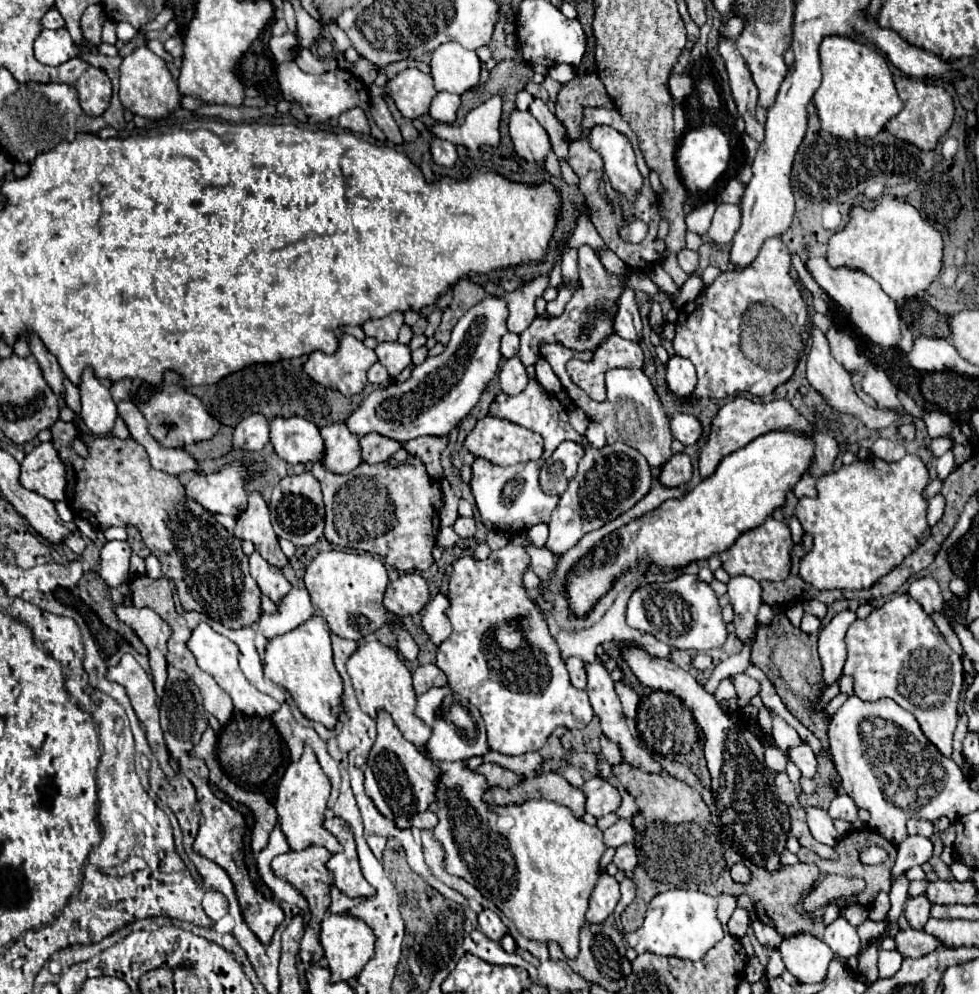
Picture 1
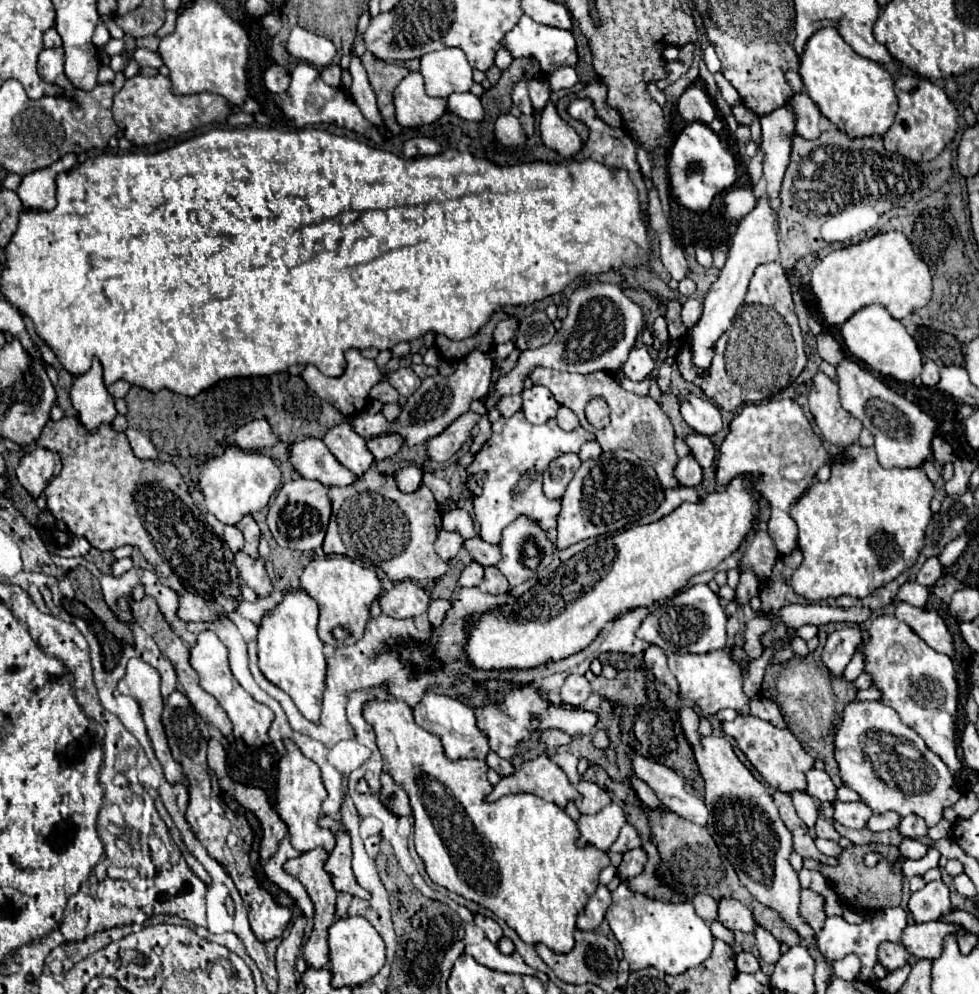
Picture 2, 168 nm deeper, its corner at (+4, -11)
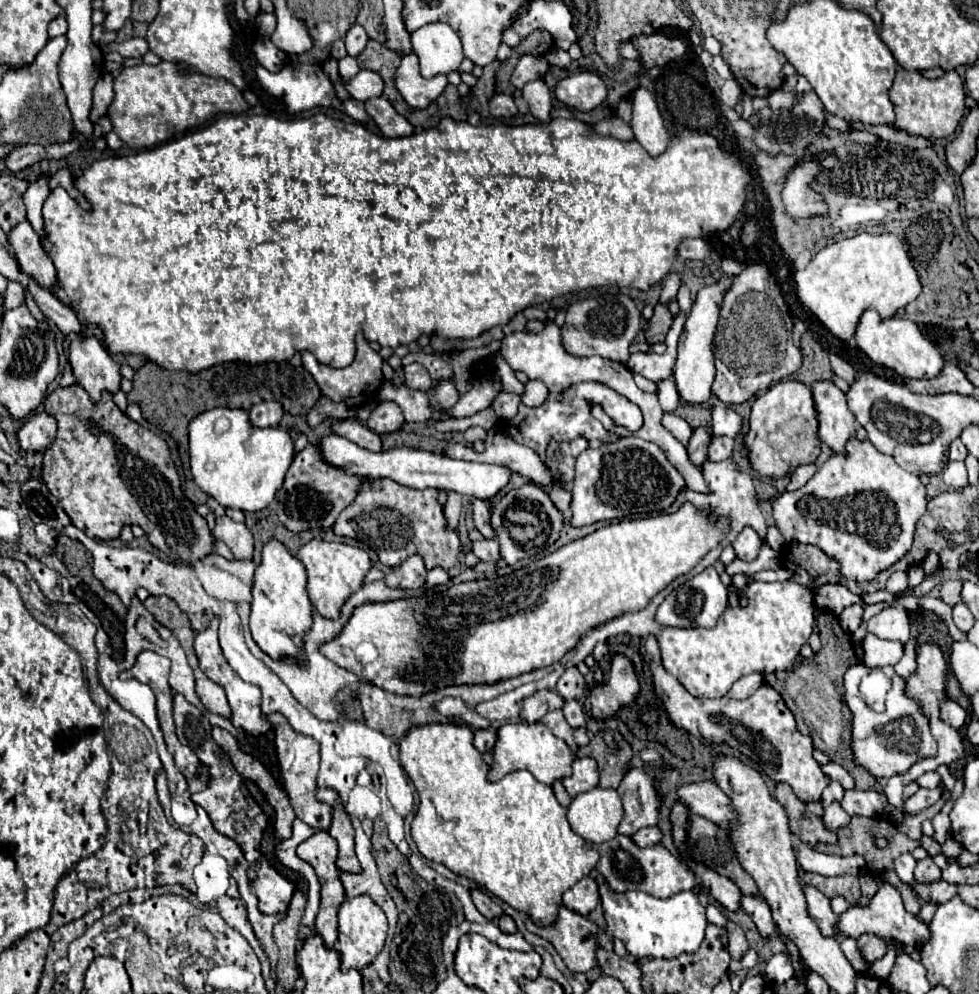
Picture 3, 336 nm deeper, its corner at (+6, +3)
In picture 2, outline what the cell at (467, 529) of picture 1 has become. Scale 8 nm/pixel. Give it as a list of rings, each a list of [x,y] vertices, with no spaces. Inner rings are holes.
[[[477,536],[477,538],[471,538],[471,540],[465,540],[465,548],[467,548],[467,552],[471,554],[471,558],[473,558],[477,564],[481,564],[483,568],[495,566],[495,564],[501,560],[499,546],[487,544],[487,542],[483,542],[479,536]]]

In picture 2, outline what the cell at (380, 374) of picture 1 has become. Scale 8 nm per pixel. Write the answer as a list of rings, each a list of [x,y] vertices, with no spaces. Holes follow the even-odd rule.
[[[381,380],[377,386],[371,388],[371,398],[381,404],[389,404],[389,402],[399,402],[401,394],[387,380]]]

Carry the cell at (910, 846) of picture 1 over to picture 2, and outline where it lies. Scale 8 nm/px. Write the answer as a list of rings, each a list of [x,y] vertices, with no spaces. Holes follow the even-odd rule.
[[[909,838],[901,842],[899,850],[901,850],[901,854],[905,858],[913,858],[913,860],[919,860],[919,858],[923,858],[927,854],[927,846],[925,844],[921,844],[917,840],[909,840]]]

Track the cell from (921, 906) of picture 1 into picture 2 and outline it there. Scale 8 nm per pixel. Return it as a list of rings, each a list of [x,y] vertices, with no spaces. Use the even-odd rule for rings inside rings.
[[[927,882],[923,890],[917,890],[911,894],[909,910],[915,922],[929,922],[937,920],[943,914],[949,914],[951,902],[949,902],[949,888],[939,882]]]

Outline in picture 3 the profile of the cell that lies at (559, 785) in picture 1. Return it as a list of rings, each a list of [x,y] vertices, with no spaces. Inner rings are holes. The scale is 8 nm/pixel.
[[[507,724],[497,732],[497,744],[493,748],[493,766],[489,772],[489,780],[497,782],[505,774],[515,770],[529,770],[539,782],[553,786],[553,782],[567,778],[571,774],[571,762],[575,754],[567,748],[567,744],[551,734],[549,728],[543,724]]]

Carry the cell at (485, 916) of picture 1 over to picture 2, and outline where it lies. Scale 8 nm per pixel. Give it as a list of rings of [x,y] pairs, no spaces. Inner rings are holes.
[[[475,914],[475,924],[477,924],[479,928],[483,928],[485,936],[487,936],[489,940],[493,940],[493,944],[497,944],[499,938],[503,936],[501,926],[499,926],[493,918],[485,918],[485,916],[481,916],[481,914]]]

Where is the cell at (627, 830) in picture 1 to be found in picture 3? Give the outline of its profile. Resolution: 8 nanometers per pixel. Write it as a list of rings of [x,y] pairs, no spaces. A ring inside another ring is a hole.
[[[633,768],[621,780],[617,792],[623,800],[625,814],[619,824],[619,834],[633,836],[637,830],[657,824],[659,798],[653,782],[657,774],[657,768]]]

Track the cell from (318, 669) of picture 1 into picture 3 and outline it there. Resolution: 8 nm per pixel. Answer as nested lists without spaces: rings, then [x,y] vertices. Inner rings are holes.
[[[269,540],[261,552],[261,564],[255,570],[251,602],[251,634],[257,646],[271,658],[303,658],[303,634],[311,628],[313,606],[307,594],[305,566],[287,552],[287,548]]]

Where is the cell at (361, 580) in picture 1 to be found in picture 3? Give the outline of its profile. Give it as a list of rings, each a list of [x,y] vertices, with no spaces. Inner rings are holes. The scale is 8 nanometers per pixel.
[[[311,540],[307,542],[299,552],[297,558],[303,562],[305,570],[307,570],[307,590],[309,590],[309,598],[313,608],[329,620],[335,620],[341,616],[341,606],[343,602],[347,602],[347,598],[351,594],[355,594],[355,590],[359,590],[359,586],[363,586],[363,578],[365,574],[371,570],[371,558],[365,550],[343,544],[343,542],[325,542],[325,540]]]

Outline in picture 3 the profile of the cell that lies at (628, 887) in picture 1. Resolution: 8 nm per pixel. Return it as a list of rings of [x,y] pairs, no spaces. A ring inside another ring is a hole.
[[[601,884],[599,894],[605,910],[605,920],[613,930],[613,936],[619,938],[625,944],[627,952],[637,960],[641,958],[671,960],[677,958],[679,954],[695,952],[705,938],[707,928],[705,908],[699,904],[693,892],[679,892],[667,900],[661,900],[647,892],[639,890],[615,892],[607,884]]]

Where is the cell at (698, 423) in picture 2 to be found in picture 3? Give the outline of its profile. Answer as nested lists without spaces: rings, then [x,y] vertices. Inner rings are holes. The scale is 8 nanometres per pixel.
[[[711,406],[711,432],[717,436],[731,436],[741,428],[741,416],[729,406]]]

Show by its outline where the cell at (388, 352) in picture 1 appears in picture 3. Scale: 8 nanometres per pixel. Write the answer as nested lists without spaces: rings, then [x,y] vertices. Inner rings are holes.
[[[409,364],[409,366],[403,368],[403,372],[405,372],[405,384],[413,390],[427,392],[433,386],[429,372],[421,364]]]

